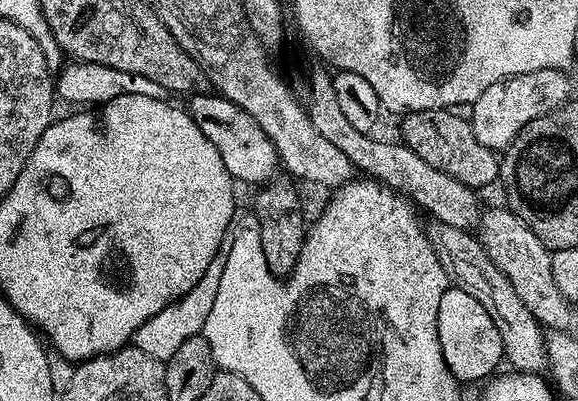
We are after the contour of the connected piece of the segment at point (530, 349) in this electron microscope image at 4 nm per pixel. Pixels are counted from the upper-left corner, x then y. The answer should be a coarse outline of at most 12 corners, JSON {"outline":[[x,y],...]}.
{"outline":[[425,229],[448,283],[493,316],[504,359],[546,371],[544,327],[478,237]]}

